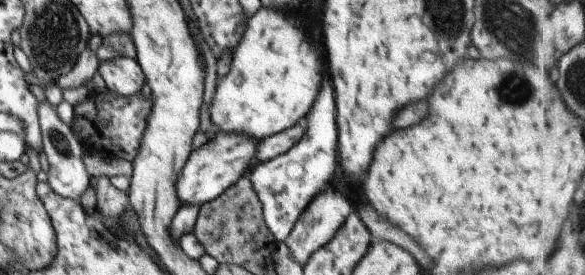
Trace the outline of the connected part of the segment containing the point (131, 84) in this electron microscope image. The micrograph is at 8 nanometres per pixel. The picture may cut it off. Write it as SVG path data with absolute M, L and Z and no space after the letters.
M122 56L99 62L97 73L107 90L124 97L138 93L145 79L136 59Z

